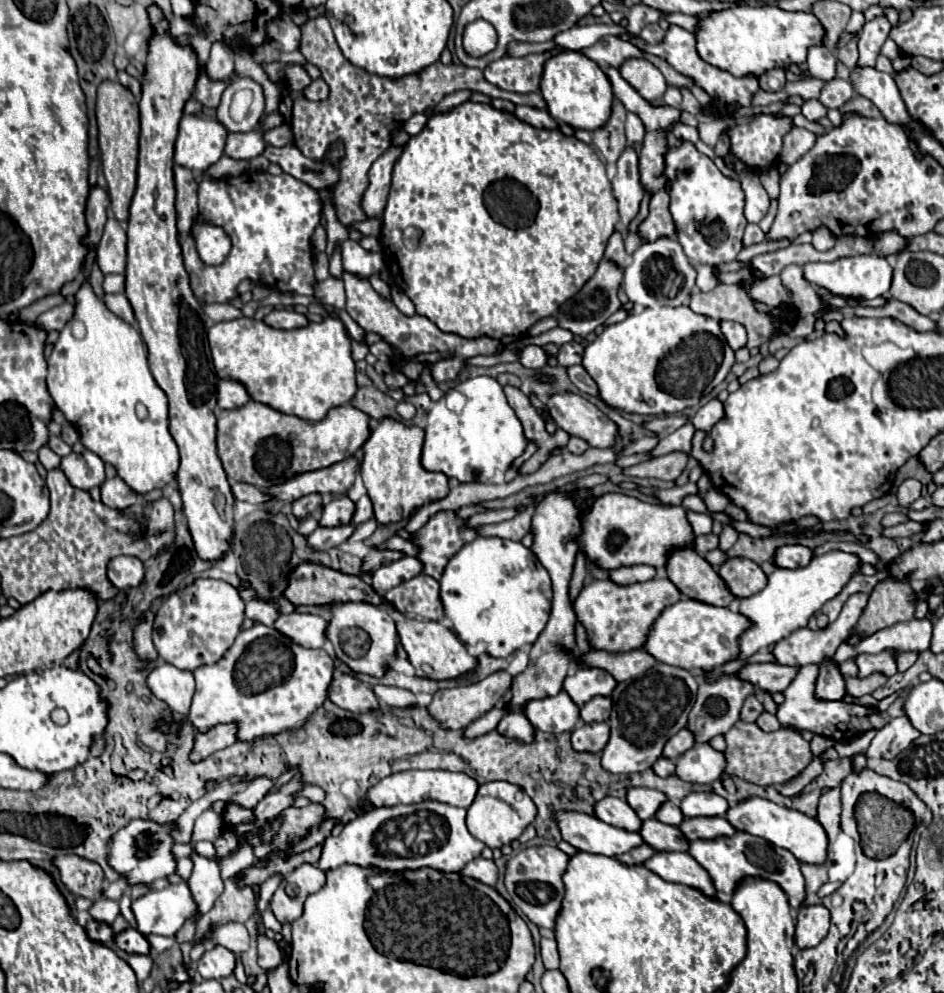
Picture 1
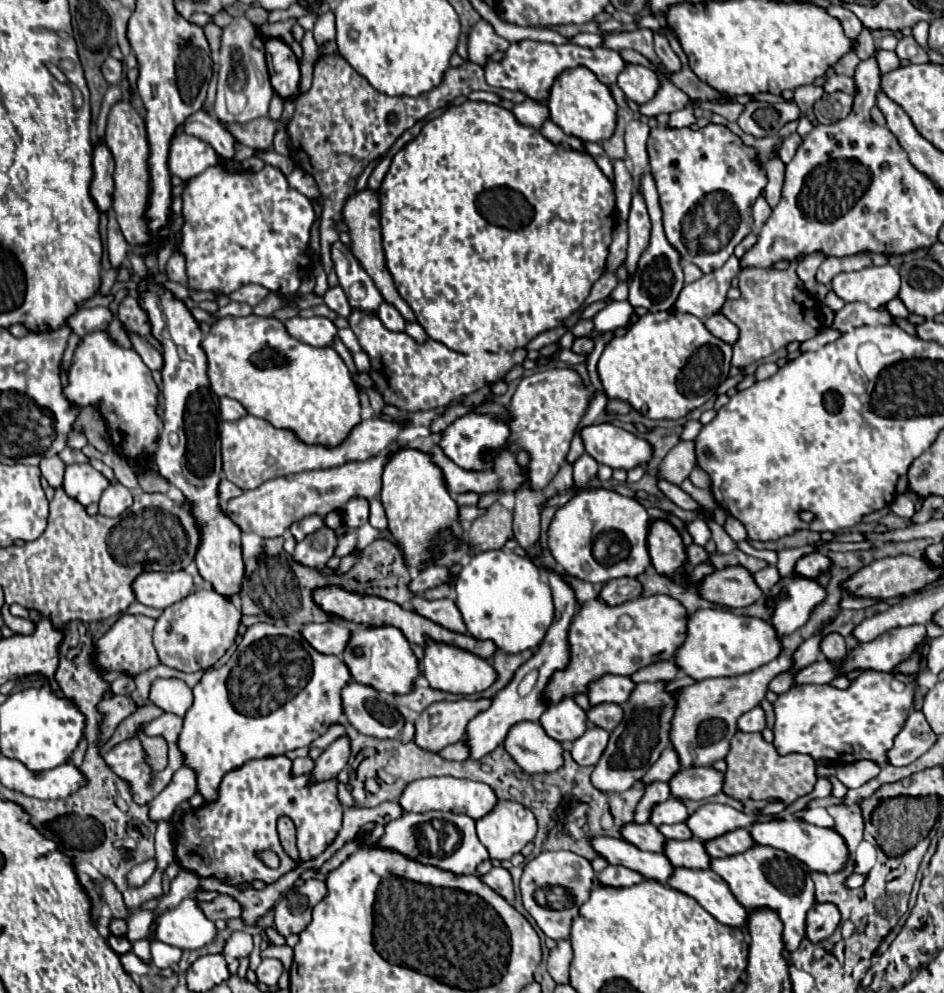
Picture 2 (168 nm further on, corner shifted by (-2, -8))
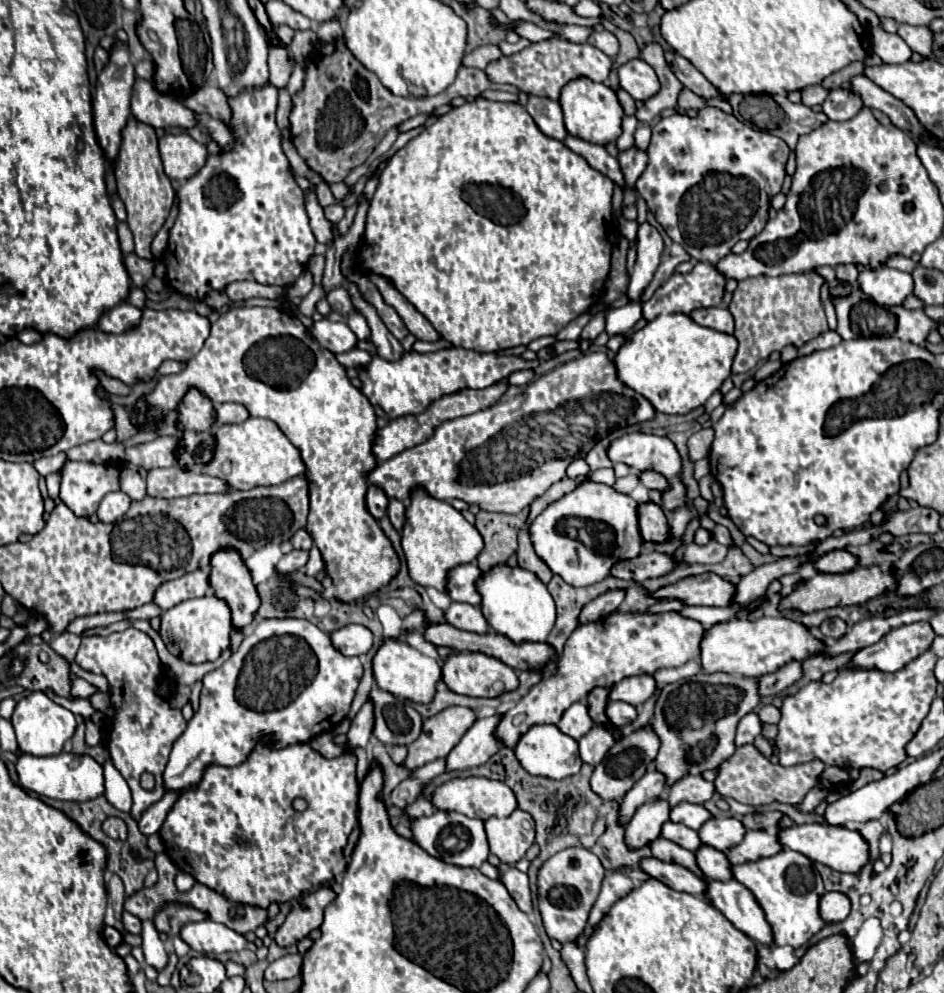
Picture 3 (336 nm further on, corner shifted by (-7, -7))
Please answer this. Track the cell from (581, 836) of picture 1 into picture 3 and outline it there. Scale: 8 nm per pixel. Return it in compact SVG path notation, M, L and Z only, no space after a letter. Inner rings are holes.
M644 858L640 868L650 874L652 878L664 882L666 886L678 890L678 892L688 892L688 894L694 894L694 896L704 896L704 890L706 890L706 882L704 878L698 878L696 874L692 874L690 870L678 866L678 864L666 864L666 862L660 862L658 858Z

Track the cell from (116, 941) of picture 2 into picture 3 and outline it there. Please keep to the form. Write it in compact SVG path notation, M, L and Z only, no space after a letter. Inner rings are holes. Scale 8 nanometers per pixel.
M104 926L104 928L102 928L102 936L104 936L104 940L106 940L106 944L108 944L110 948L116 948L118 944L122 944L122 934L120 934L116 928Z

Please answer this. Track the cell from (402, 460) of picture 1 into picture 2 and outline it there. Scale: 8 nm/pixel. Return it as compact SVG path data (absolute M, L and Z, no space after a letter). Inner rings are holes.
M403 447L395 453L389 453L389 461L383 467L381 481L383 487L379 499L385 507L389 531L401 545L407 563L417 569L425 569L427 559L431 555L429 551L431 539L439 531L453 529L457 537L463 535L463 527L457 521L457 503L451 499L441 467L433 463L427 451Z

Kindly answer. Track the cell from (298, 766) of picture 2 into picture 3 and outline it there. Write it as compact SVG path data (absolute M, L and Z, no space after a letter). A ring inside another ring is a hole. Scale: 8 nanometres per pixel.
M328 732L328 734L320 734L310 741L310 745L319 750L320 754L326 756L326 758L342 756L342 754L348 750L346 744L338 744L338 746L336 746L332 738L334 738L332 732Z

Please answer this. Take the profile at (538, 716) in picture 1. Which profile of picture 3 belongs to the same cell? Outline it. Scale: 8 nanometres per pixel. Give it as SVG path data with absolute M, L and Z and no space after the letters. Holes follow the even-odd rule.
M582 702L572 704L572 706L564 712L562 720L558 722L558 728L560 728L564 734L572 736L574 740L580 740L592 726L594 726L594 722L592 722L592 718L590 718L590 714L588 714L588 708L586 708Z

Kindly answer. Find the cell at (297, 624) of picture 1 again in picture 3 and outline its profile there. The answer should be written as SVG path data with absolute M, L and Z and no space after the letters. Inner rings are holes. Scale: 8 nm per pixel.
M348 624L348 626L332 632L330 636L332 636L332 644L344 656L362 656L374 644L372 632L366 626L360 626L360 624Z

